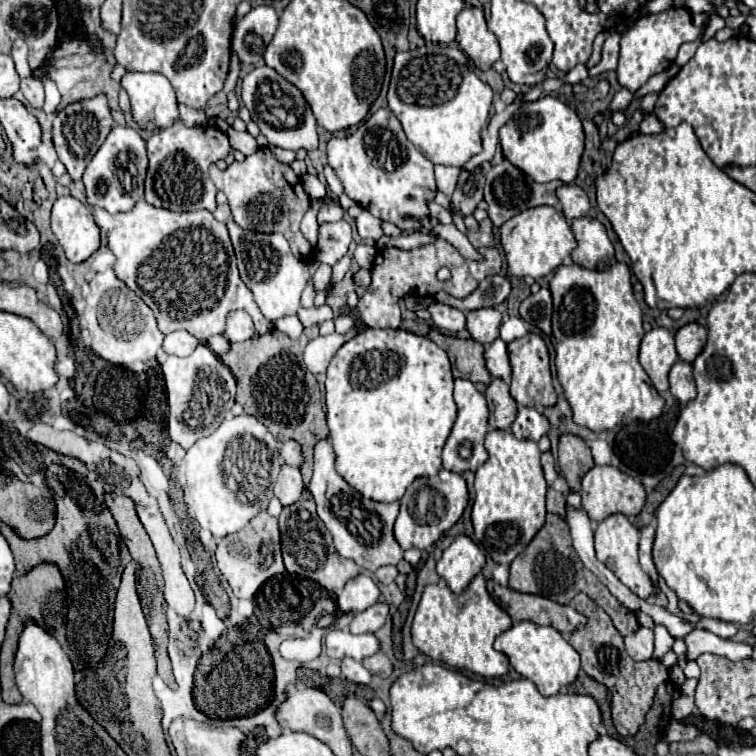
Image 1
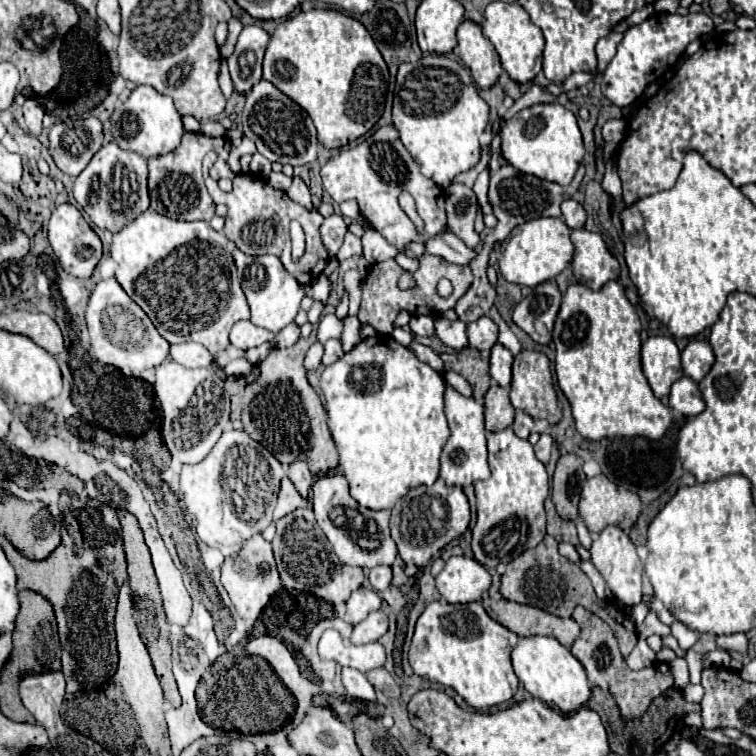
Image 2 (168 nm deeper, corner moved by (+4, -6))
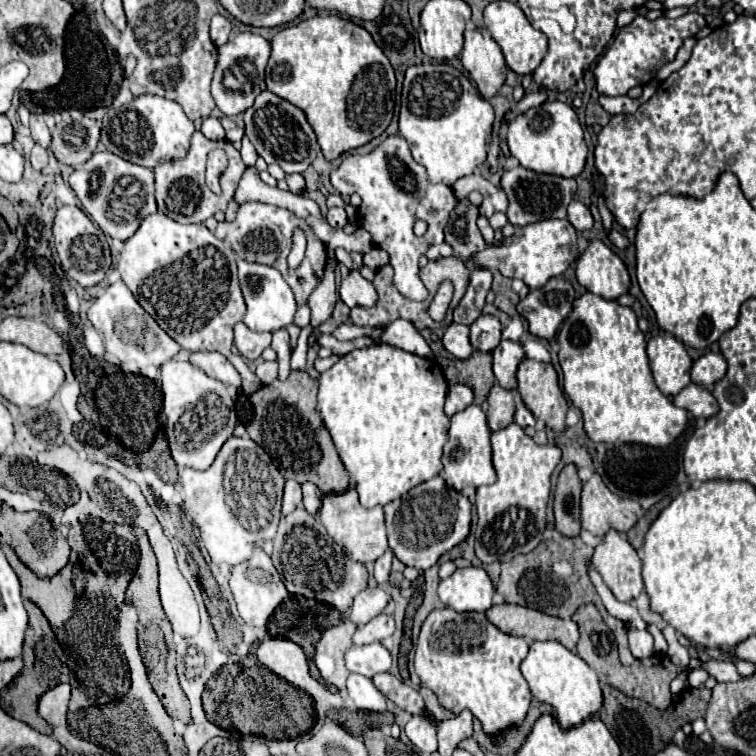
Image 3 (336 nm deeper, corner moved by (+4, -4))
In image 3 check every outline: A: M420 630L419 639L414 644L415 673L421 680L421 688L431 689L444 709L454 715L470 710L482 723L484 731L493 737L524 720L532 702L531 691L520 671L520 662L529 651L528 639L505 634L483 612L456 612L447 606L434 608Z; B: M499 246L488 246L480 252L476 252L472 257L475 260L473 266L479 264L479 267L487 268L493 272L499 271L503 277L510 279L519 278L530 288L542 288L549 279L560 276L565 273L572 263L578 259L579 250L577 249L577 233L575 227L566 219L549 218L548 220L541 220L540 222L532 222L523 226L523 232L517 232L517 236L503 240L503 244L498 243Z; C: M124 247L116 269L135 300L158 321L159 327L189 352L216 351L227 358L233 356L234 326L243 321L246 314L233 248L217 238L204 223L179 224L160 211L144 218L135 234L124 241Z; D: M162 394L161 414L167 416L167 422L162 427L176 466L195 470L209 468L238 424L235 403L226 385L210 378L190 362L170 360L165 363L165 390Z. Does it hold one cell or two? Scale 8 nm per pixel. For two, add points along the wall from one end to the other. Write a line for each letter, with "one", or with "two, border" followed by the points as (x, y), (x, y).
A: one
B: one
C: one
D: one

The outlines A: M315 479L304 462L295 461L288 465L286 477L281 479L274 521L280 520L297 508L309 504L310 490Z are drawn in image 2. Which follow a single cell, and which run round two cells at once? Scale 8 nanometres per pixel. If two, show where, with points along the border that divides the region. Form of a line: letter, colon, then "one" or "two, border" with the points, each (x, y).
A: two, border (286, 477), (296, 491), (308, 501)

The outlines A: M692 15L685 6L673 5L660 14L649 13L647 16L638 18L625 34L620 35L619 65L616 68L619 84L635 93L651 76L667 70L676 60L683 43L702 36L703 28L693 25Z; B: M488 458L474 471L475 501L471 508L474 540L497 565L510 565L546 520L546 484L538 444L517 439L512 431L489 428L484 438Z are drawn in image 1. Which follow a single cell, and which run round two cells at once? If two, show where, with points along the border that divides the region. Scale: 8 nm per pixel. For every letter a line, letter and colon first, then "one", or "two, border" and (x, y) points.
A: one
B: one

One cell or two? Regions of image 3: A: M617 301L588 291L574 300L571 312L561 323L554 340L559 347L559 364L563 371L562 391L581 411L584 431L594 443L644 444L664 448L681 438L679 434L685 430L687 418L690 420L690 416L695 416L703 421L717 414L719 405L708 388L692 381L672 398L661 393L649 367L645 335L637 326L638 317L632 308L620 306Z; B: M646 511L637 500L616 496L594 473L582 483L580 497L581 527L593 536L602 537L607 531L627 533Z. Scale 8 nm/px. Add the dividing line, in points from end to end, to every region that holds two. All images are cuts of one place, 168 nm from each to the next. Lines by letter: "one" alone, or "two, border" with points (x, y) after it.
A: two, border (671, 398), (671, 401), (684, 409), (689, 416)
B: one

